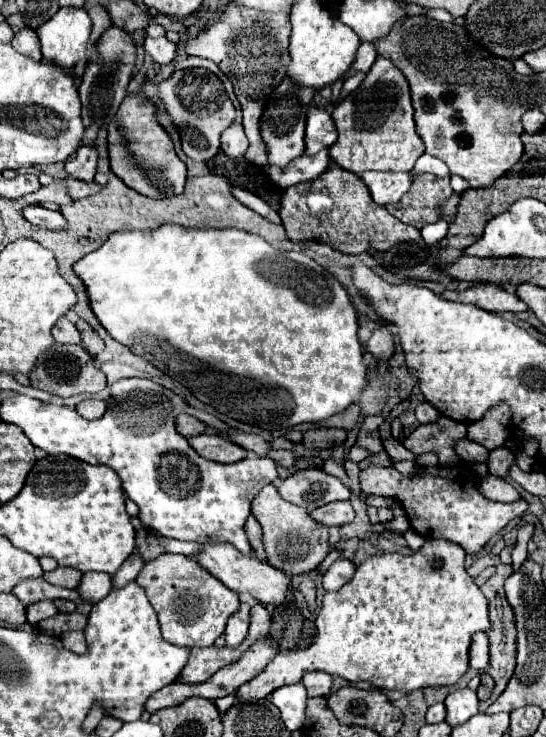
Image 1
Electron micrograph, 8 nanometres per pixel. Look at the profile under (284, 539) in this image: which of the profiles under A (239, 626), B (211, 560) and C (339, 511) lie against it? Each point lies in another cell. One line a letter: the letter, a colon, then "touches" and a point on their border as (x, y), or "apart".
A: apart
B: touches (277, 569)
C: touches (317, 521)

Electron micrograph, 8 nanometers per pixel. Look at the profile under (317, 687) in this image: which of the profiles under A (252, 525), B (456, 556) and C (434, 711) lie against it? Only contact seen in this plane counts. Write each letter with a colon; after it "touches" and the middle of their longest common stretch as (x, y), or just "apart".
A: apart
B: touches (315, 671)
C: apart

